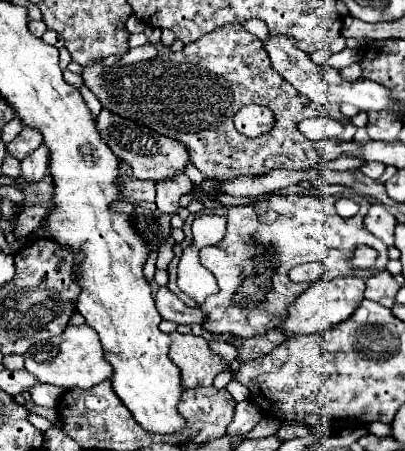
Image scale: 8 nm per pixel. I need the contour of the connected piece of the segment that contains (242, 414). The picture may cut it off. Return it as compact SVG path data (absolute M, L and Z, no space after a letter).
M242 401L236 405L234 409L234 419L226 429L226 435L244 435L248 431L252 431L252 427L262 419L262 411L250 403L250 401Z

